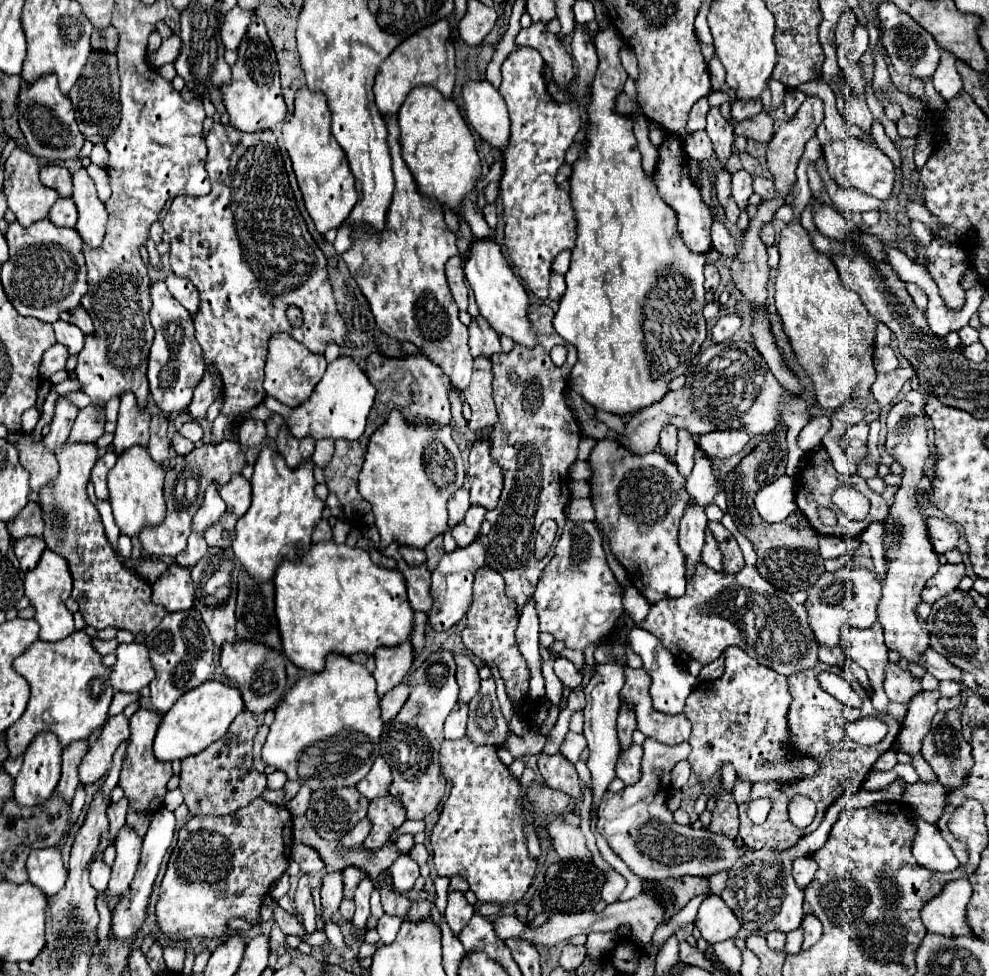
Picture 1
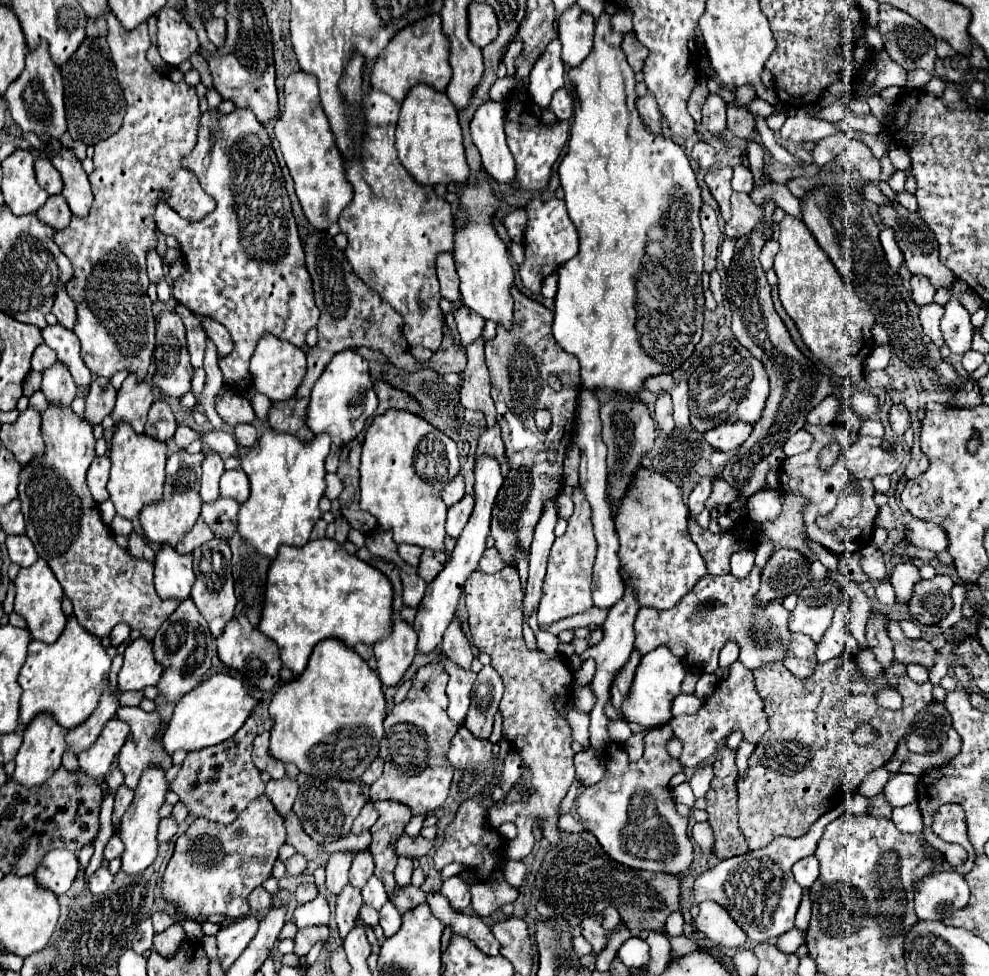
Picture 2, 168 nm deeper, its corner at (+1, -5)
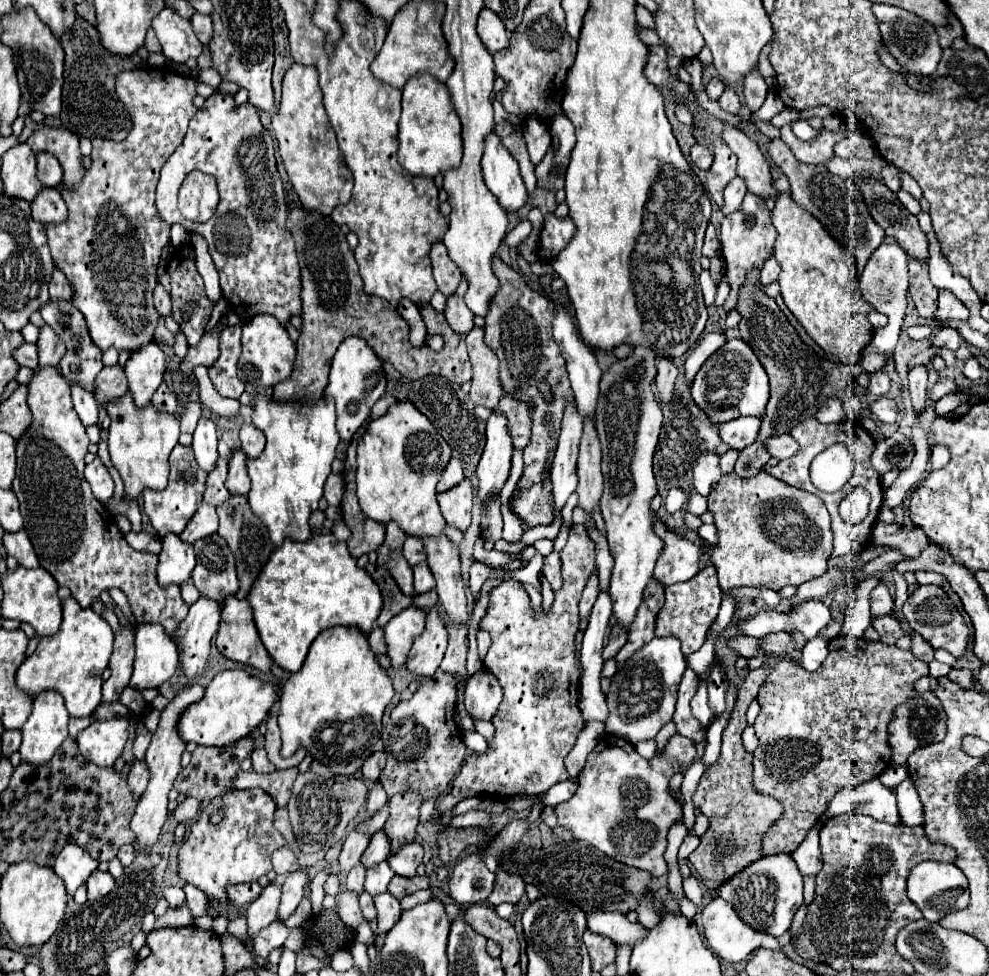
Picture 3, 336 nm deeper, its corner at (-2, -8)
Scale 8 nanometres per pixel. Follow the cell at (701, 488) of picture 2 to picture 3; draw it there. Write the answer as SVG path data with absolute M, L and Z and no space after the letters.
M701 453L699 461L693 467L693 485L697 493L707 497L711 489L719 483L721 471L719 471L719 455L713 453Z

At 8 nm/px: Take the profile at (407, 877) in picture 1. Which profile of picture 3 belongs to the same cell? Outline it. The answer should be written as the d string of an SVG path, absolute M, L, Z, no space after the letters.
M413 841L411 845L405 845L395 857L389 857L391 869L401 877L415 877L415 869L421 863L423 847L419 841Z

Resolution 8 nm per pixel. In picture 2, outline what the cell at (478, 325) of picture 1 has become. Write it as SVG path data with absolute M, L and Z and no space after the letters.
M462 306L454 312L454 320L456 320L456 330L458 330L464 346L468 346L470 342L474 342L476 338L482 336L484 318L480 318L480 314L472 314L472 310Z

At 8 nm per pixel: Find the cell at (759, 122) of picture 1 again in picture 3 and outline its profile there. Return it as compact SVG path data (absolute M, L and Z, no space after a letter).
M731 87L725 89L725 93L723 93L721 99L719 99L719 105L721 105L721 109L725 109L725 111L729 111L729 113L733 113L733 115L737 115L737 113L739 113L739 107L741 107L739 97L737 97L737 93L735 93Z

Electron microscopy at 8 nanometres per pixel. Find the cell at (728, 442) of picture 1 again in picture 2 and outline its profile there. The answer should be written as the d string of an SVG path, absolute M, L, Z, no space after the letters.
M734 422L734 424L724 424L724 426L716 426L714 430L708 430L704 434L704 438L716 450L730 452L730 450L736 450L738 446L742 446L744 440L750 436L750 432L752 432L752 424Z

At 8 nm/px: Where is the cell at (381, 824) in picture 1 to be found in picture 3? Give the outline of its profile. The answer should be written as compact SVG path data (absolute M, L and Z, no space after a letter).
M403 793L399 797L389 799L389 819L383 831L391 841L391 855L399 853L403 845L415 841L419 807L421 807L421 801L419 797L415 797L415 793Z

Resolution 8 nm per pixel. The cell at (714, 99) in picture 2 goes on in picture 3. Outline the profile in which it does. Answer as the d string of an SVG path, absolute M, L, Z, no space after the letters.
M717 77L709 79L709 83L707 83L707 95L709 95L709 99L719 101L719 95L723 93L723 89L725 89L725 85L721 83L721 79L717 79Z

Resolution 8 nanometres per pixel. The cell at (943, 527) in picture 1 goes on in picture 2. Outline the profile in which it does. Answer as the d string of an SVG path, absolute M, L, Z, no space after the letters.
M916 518L904 526L904 536L910 544L932 552L944 552L948 546L948 536L940 526Z

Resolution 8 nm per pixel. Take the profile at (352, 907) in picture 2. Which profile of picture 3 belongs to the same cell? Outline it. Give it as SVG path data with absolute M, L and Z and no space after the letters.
M359 863L355 865L355 869L351 869L351 873L347 875L347 881L345 881L345 887L347 891L353 891L357 895L361 895L365 889L363 889L363 881L365 881L365 867Z

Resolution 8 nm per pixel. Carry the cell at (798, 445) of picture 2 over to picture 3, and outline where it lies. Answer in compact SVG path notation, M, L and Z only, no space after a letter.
M779 435L767 441L767 451L777 459L789 459L795 453L799 453L799 449L799 443L791 435Z

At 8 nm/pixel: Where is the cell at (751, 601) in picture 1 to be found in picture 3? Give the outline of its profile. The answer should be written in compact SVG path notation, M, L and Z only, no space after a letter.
M709 563L691 581L665 589L665 603L655 619L655 635L657 637L677 637L681 641L681 651L685 655L691 655L701 649L705 641L705 633L709 625L715 621L715 613L719 605L721 605L721 589L717 583L715 565Z

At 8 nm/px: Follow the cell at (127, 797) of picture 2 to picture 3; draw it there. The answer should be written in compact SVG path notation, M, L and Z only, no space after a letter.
M135 761L129 775L127 775L127 783L129 783L129 789L135 797L139 797L143 793L143 789L147 787L147 763L145 761Z

